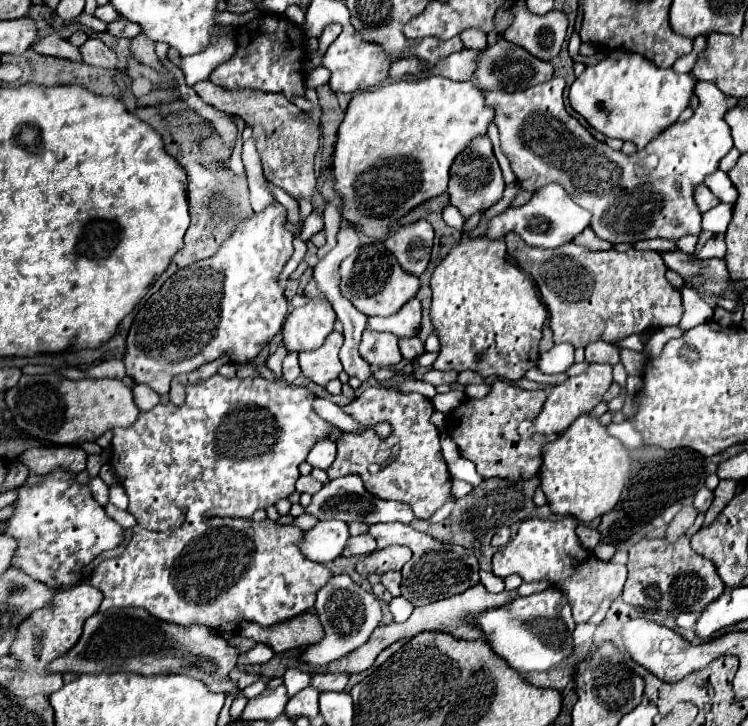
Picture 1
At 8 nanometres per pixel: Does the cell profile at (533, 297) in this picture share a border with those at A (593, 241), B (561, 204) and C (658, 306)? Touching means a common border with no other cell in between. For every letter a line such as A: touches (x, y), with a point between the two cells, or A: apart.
A: apart
B: touches (488, 239)
C: touches (529, 275)

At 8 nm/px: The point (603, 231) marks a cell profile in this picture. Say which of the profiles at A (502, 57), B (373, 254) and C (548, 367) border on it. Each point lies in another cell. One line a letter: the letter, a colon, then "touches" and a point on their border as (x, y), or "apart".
A: touches (520, 89)
B: apart
C: apart

